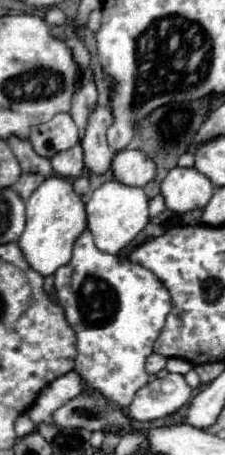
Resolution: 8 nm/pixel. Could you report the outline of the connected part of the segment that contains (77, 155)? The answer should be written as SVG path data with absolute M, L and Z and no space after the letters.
M80 143L68 151L60 151L52 157L54 173L60 177L80 177L84 171L84 155Z

